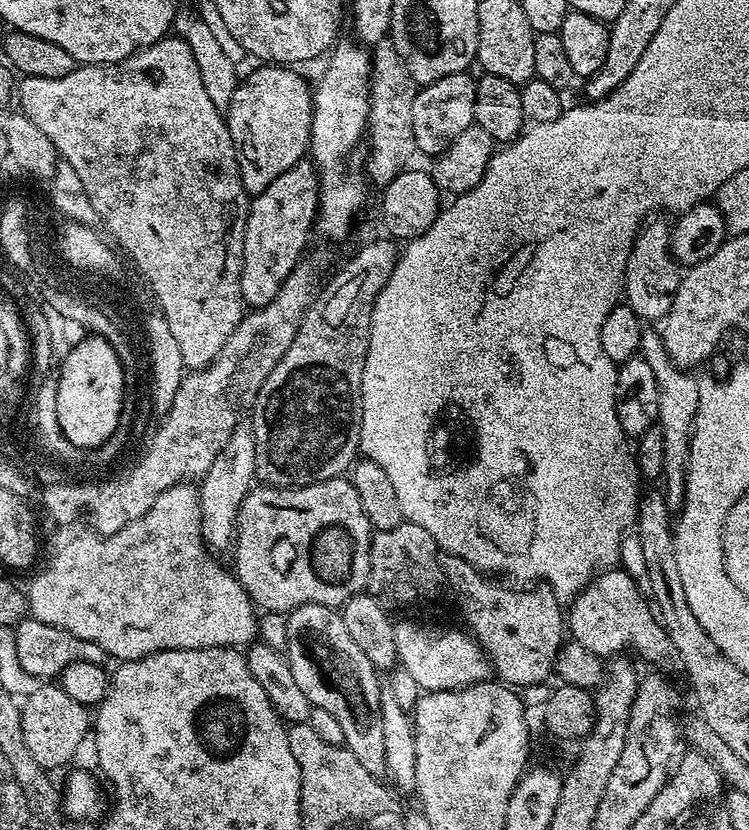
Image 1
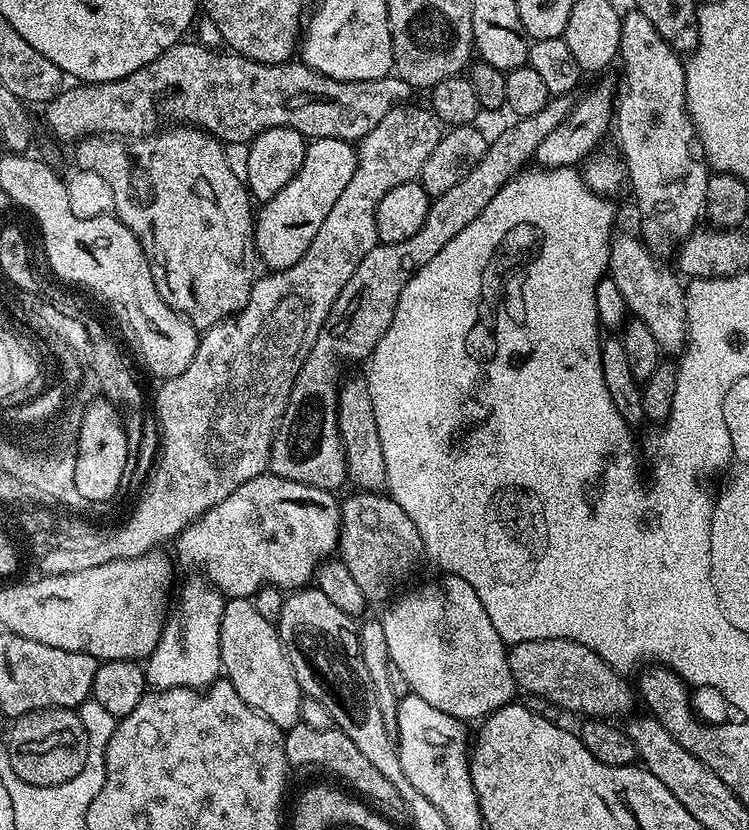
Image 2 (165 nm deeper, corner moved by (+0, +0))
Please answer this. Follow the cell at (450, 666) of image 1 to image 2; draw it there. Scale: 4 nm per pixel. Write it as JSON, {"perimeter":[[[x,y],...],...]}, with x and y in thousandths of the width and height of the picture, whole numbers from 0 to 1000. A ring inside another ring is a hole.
{"perimeter":[[[593,692],[586,696],[578,704],[542,714],[518,739],[511,739],[522,800],[537,807],[546,830],[569,841],[574,851],[585,851],[585,855],[621,870],[640,869],[680,847],[684,834],[690,833],[689,818],[678,801],[678,781],[665,759],[660,759],[660,749],[654,749],[654,740],[649,740],[638,716],[633,716],[633,706],[610,694]]]}

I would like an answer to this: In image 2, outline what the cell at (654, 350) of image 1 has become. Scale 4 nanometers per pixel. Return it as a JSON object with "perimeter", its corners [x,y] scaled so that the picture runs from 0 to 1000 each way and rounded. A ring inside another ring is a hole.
{"perimeter":[[[824,283],[813,293],[812,324],[816,337],[830,351],[830,357],[836,361],[840,377],[850,386],[862,388],[862,393],[872,402],[874,411],[880,414],[883,423],[888,425],[909,423],[917,411],[919,364],[913,361],[913,352],[907,337],[892,325],[879,320],[872,305],[866,304],[850,286]]]}

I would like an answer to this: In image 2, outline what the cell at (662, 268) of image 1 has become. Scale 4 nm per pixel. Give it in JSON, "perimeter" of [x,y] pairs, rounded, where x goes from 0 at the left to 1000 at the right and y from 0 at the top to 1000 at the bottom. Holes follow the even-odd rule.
{"perimeter":[[[848,12],[832,16],[828,27],[826,69],[833,72],[833,112],[829,116],[826,112],[825,124],[820,130],[820,164],[822,159],[828,167],[828,183],[833,187],[830,202],[836,208],[837,220],[838,217],[844,220],[849,251],[854,254],[852,284],[861,299],[872,306],[892,302],[896,305],[897,289],[907,290],[924,283],[943,251],[943,219],[948,211],[944,196],[932,187],[929,157],[915,127],[913,77],[903,66],[904,59],[881,45],[862,17]]]}

